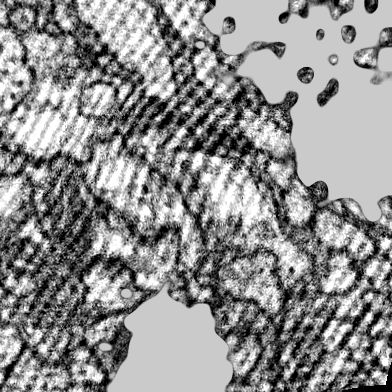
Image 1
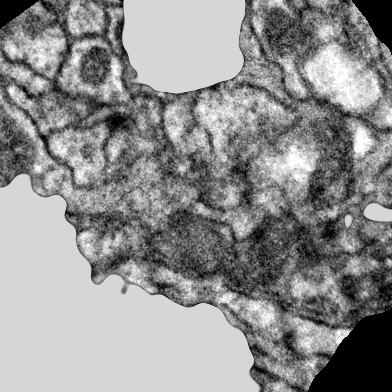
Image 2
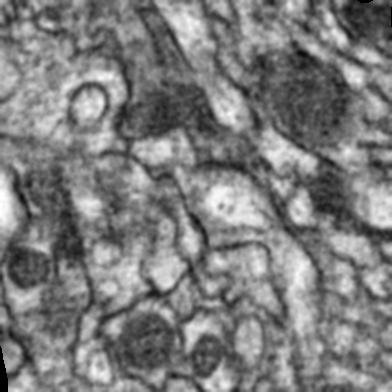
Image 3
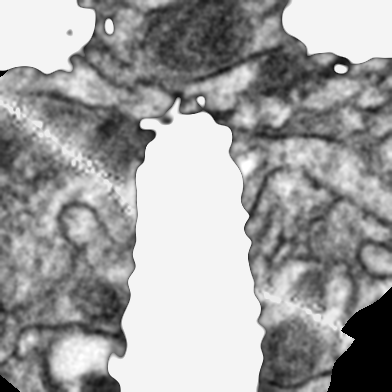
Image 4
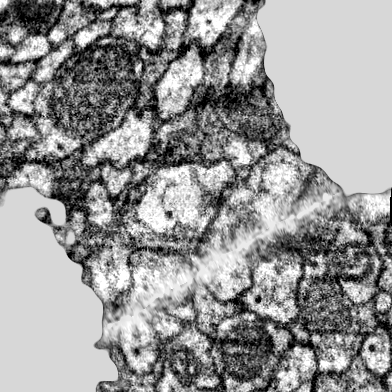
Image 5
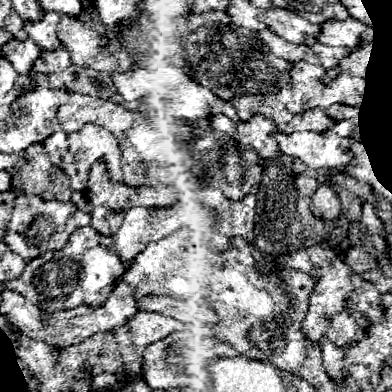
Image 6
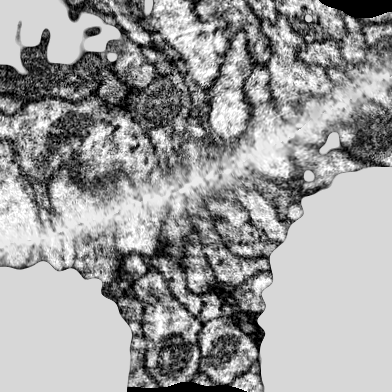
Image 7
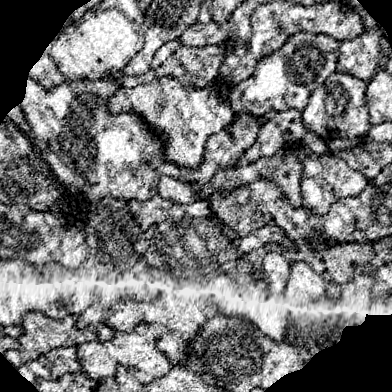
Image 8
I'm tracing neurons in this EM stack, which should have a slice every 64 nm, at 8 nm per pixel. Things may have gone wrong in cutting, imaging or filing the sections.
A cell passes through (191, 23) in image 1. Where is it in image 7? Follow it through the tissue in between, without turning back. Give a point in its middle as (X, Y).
(226, 112)

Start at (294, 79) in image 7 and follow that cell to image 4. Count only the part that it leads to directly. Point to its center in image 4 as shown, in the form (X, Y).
(118, 35)

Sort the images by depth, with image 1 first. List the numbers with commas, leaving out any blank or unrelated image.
1, 5, 3, 4, 6, 2, 8, 7

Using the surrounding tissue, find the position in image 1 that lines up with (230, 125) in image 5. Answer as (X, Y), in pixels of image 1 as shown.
(166, 117)

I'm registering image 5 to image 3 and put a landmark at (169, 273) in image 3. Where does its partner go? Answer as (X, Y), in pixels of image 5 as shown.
(221, 285)

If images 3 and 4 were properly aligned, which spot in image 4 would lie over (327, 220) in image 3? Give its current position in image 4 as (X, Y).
(294, 98)

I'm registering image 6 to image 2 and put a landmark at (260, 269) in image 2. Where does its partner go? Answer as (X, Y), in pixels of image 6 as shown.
(285, 187)

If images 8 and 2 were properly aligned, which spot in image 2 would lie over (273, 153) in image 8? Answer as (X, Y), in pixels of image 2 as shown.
(141, 134)

